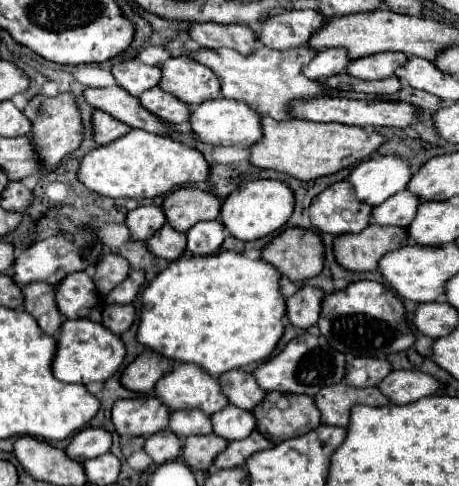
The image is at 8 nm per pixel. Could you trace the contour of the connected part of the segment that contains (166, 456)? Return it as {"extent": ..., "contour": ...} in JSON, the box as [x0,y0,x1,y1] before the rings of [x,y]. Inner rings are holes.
{"extent":[144,429,182,465],"contour":[[[168,429],[146,437],[146,443],[144,443],[144,451],[150,455],[150,459],[156,465],[178,459],[180,457],[180,447],[182,447],[182,441]]]}

